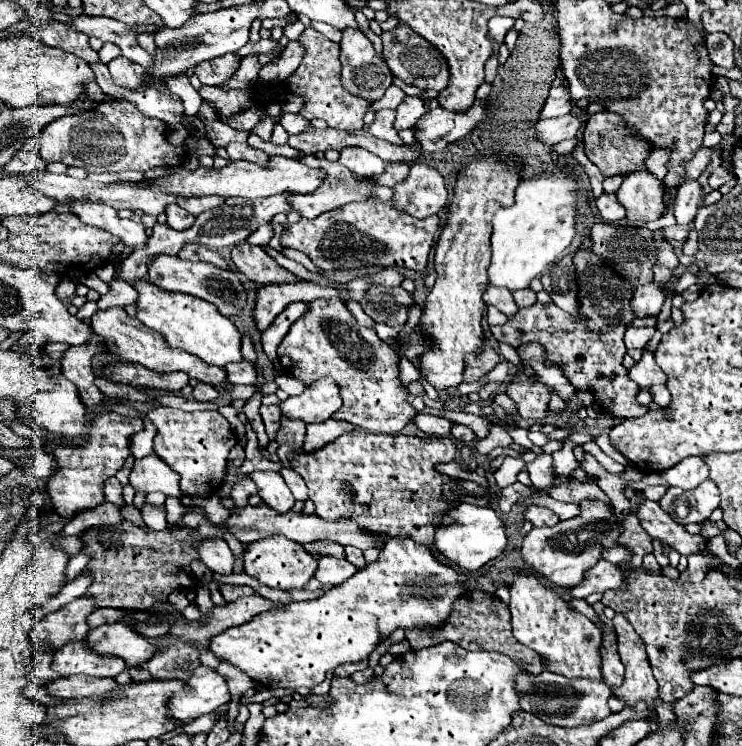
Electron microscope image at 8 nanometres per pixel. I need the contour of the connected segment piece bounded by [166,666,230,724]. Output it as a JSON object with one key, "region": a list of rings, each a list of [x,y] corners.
{"region":[[[198,666],[186,680],[186,684],[190,686],[190,690],[178,696],[178,704],[172,704],[172,696],[166,702],[170,720],[190,724],[202,714],[210,714],[218,706],[230,702],[226,680],[212,668]]]}

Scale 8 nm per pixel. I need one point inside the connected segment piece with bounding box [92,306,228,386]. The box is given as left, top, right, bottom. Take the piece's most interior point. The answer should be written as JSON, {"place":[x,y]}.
{"place":[126,337]}

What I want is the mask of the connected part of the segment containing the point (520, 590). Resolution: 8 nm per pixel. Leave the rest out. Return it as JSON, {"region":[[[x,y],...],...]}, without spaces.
{"region":[[[518,572],[516,582],[510,588],[510,596],[512,634],[520,644],[536,650],[542,656],[544,668],[554,674],[562,674],[568,680],[602,680],[602,662],[598,650],[602,634],[592,620],[570,610],[568,602],[564,602],[552,586],[546,586],[542,578],[530,572]]]}

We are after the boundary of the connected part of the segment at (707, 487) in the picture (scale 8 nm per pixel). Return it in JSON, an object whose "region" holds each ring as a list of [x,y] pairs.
{"region":[[[704,480],[694,490],[680,490],[680,488],[668,488],[668,492],[658,502],[676,522],[682,526],[690,522],[704,522],[710,518],[710,514],[720,504],[720,492],[716,482]]]}

